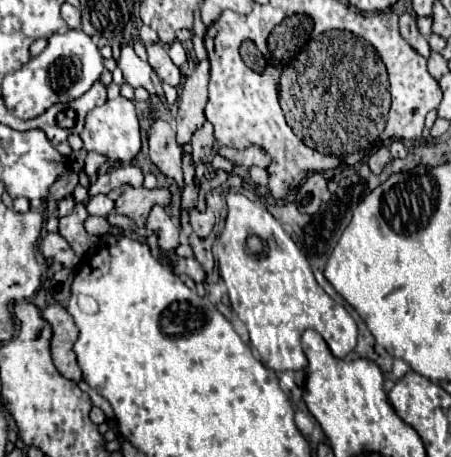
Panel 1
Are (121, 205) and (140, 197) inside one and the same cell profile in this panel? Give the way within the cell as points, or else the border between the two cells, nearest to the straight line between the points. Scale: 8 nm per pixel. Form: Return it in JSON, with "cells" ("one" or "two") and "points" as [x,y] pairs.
{"cells":"one","points":[[131,206]]}

